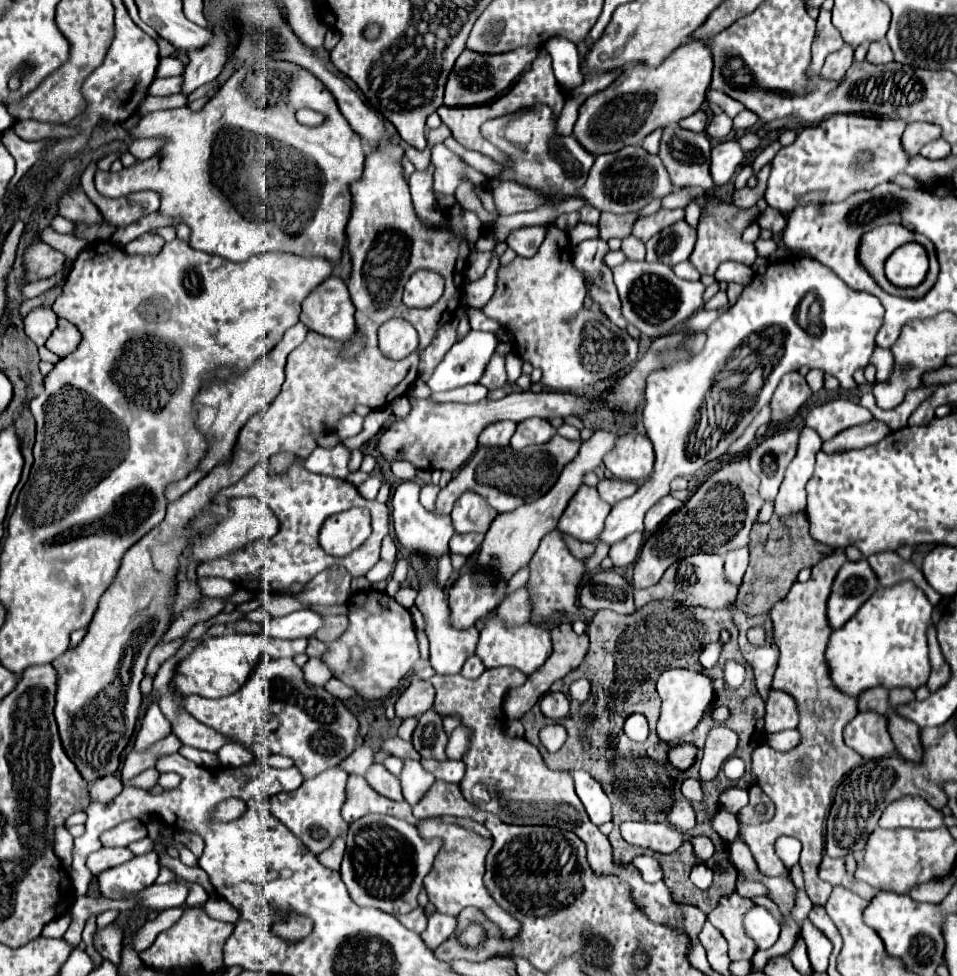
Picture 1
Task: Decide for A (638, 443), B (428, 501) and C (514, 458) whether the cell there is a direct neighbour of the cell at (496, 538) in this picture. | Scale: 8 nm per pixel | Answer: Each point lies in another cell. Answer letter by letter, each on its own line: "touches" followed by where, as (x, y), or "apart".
A: touches (611, 448)
B: apart
C: touches (549, 490)

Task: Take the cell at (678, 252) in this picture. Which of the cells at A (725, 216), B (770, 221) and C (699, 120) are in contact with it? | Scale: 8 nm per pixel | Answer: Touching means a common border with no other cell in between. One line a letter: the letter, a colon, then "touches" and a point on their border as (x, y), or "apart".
A: touches (694, 243)
B: apart
C: apart

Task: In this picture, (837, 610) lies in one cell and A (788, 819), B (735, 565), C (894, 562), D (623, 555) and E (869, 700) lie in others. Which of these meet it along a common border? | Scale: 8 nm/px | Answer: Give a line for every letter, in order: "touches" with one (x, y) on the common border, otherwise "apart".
A: touches (828, 595)
B: apart
C: touches (872, 570)
D: apart
E: apart

